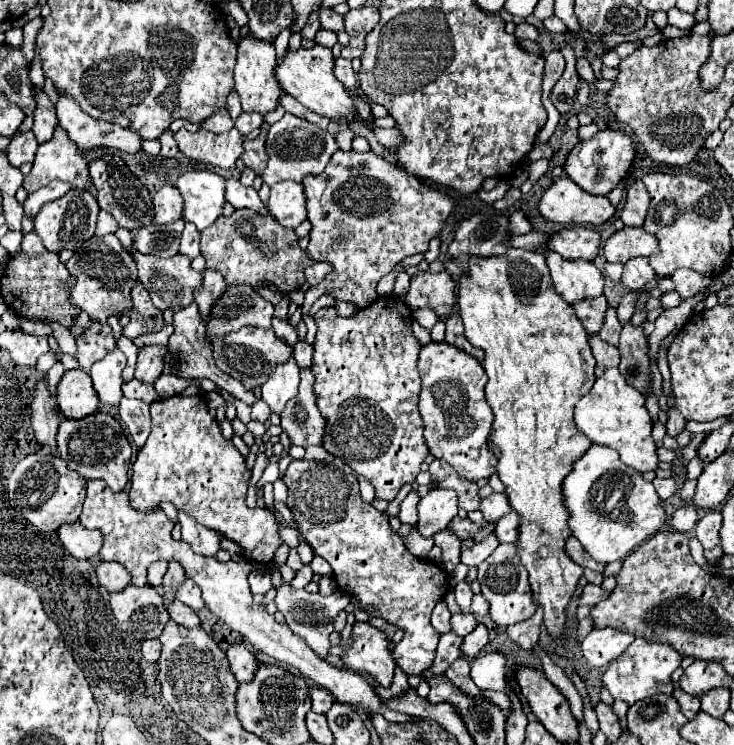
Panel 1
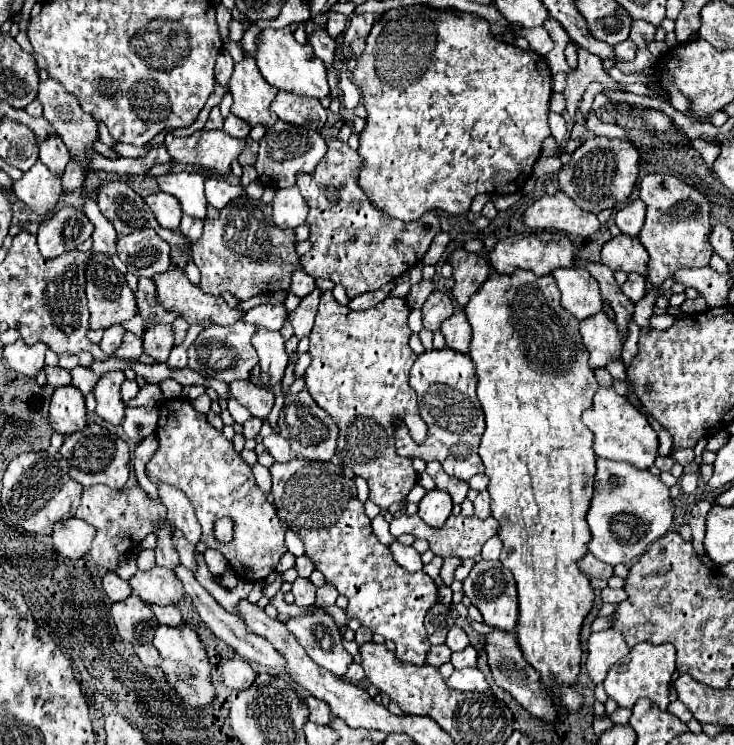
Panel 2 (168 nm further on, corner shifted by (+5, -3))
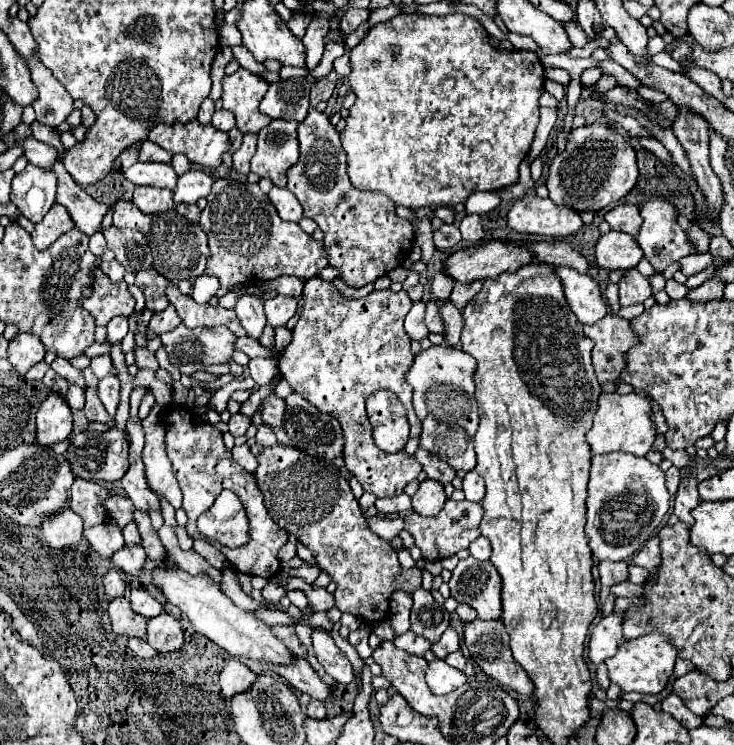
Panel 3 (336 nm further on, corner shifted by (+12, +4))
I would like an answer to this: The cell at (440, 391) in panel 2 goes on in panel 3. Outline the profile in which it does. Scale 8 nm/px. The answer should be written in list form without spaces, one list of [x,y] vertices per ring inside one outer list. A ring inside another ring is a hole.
[[[432,345],[414,357],[404,377],[414,389],[414,409],[422,421],[422,447],[436,457],[444,457],[454,471],[470,471],[476,467],[474,433],[478,427],[478,405],[474,399],[474,369],[476,359],[462,349]]]

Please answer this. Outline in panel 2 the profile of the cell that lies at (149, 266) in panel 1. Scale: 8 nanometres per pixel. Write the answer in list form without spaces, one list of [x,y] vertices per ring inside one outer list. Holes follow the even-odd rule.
[[[175,268],[167,270],[165,274],[157,274],[153,280],[155,280],[157,290],[159,290],[159,304],[167,306],[171,310],[179,310],[181,318],[185,318],[189,324],[209,322],[211,326],[231,326],[231,324],[243,320],[243,312],[239,312],[235,308],[229,308],[221,296],[203,294],[201,288],[197,288],[189,282],[187,274],[179,274],[179,270],[175,270]]]

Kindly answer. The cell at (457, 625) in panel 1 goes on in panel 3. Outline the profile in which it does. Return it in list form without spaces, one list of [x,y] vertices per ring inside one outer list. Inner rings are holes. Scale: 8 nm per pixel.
[[[448,627],[448,629],[442,633],[440,641],[438,641],[436,645],[432,645],[432,651],[436,653],[436,657],[438,657],[438,659],[446,659],[446,655],[448,655],[448,653],[458,651],[458,645],[460,645],[458,633],[456,633],[452,627]]]

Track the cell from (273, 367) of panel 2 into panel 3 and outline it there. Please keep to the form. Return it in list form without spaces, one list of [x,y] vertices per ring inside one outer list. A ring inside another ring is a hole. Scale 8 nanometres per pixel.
[[[244,295],[244,297],[238,299],[234,311],[236,311],[242,327],[246,329],[246,335],[252,337],[252,339],[260,339],[262,329],[264,329],[264,325],[266,325],[262,301],[258,301],[256,297]]]

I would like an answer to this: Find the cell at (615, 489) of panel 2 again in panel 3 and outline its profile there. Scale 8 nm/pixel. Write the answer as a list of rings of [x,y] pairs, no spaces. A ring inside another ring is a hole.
[[[616,451],[592,457],[586,507],[586,535],[594,559],[626,561],[640,551],[640,547],[656,533],[658,525],[662,525],[670,507],[670,493],[666,491],[664,473],[658,465],[650,463],[646,457]]]

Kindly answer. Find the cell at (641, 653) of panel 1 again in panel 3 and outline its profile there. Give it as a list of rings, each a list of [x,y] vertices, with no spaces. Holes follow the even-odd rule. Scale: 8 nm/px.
[[[650,633],[650,635],[642,635],[638,639],[632,639],[632,641],[624,641],[620,645],[618,653],[606,661],[606,665],[608,665],[610,683],[618,685],[622,691],[658,695],[666,687],[668,677],[672,675],[674,661],[676,661],[676,649],[668,641],[668,637],[664,637],[660,633]]]

